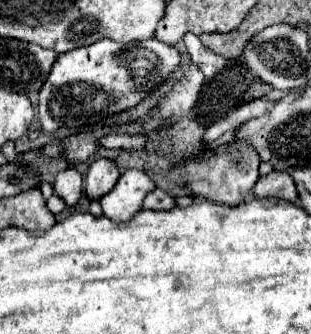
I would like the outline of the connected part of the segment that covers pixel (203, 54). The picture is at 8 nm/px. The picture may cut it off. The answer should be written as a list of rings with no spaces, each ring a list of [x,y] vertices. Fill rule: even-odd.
[[[185,36],[185,46],[187,46],[187,52],[191,54],[191,60],[205,74],[205,78],[213,78],[227,64],[223,60],[223,56],[219,56],[219,54],[211,52],[209,48],[205,48],[197,36]]]

